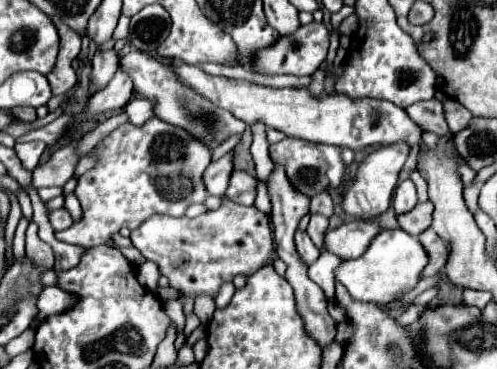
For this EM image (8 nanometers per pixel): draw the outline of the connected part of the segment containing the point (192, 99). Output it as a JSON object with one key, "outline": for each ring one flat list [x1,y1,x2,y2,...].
{"outline":[[132,50,130,54,126,54,120,60,120,64,122,64,122,70,132,78,134,90,152,102,156,118,160,118,172,126,184,128,186,132,192,132,192,136,196,136,198,140,204,140,204,144,208,144,208,148,214,150,216,146,220,146,224,142,224,138,244,132,246,124,242,120,234,118,224,108,216,108,210,100,204,100,204,96,192,92,192,88,184,86,178,80,172,66,158,62,154,56,144,54,140,50]]}

